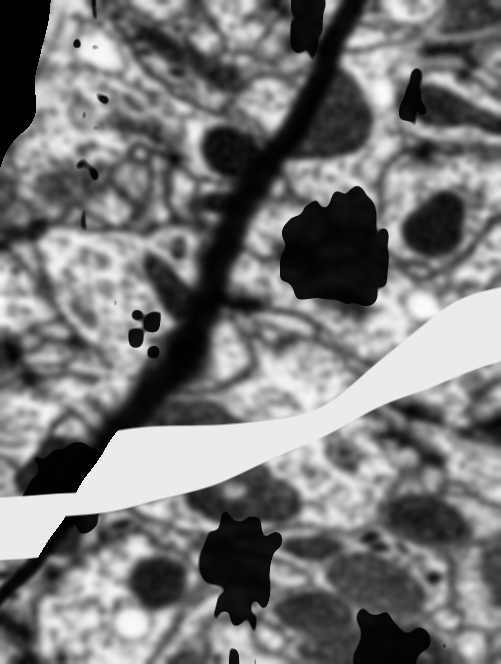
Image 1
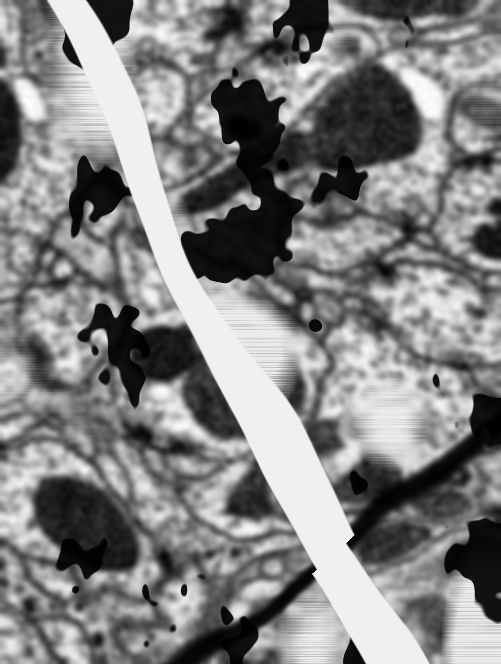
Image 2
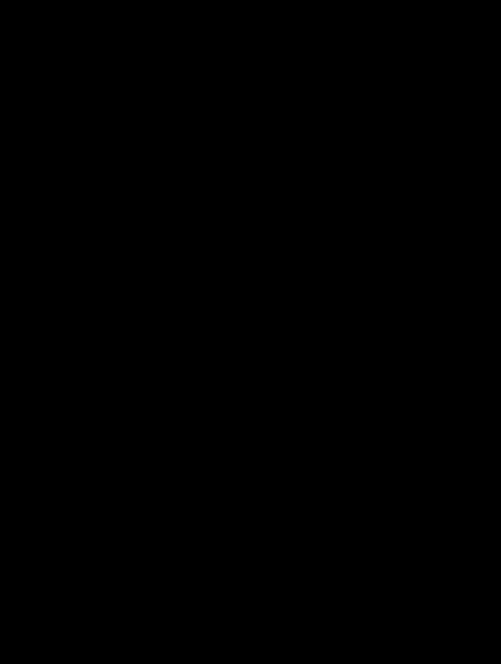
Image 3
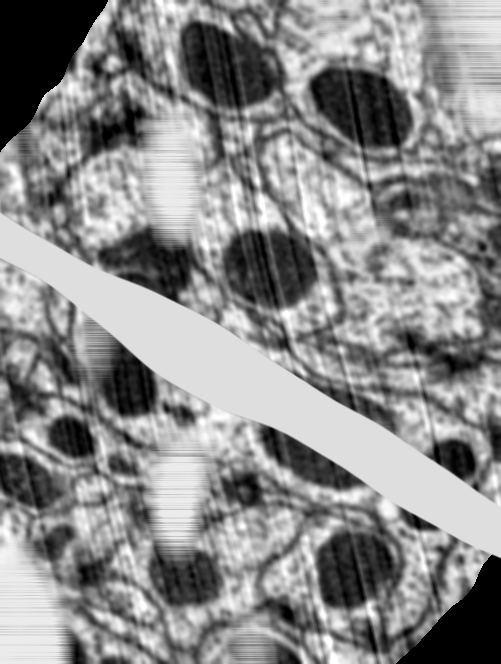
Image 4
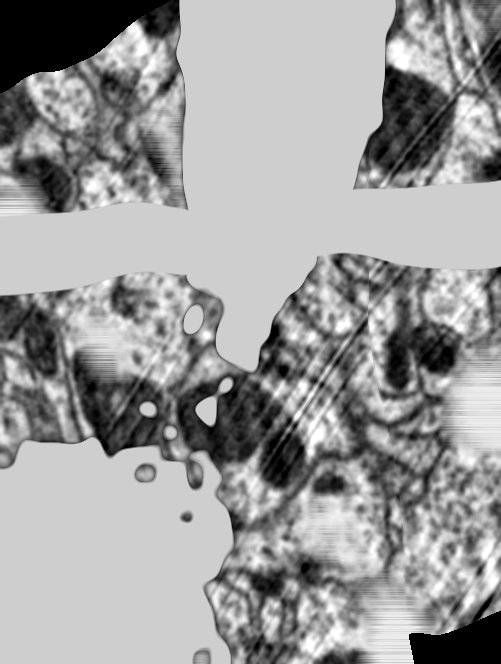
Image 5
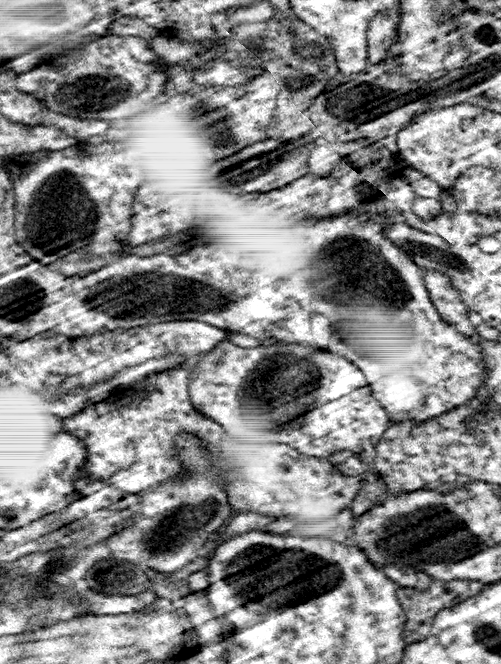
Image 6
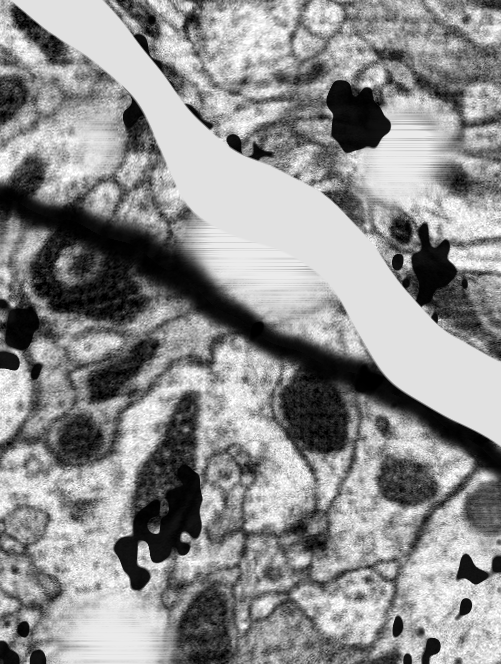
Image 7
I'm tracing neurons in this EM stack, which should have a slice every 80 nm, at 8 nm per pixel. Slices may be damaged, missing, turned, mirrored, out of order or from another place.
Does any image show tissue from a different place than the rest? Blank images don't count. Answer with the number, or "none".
7

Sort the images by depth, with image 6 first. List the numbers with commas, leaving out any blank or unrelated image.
6, 4, 1, 5, 2

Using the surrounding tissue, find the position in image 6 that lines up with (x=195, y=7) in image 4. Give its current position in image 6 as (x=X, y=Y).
(x=472, y=568)

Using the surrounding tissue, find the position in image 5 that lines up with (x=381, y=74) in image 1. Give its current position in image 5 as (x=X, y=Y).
(x=421, y=57)

